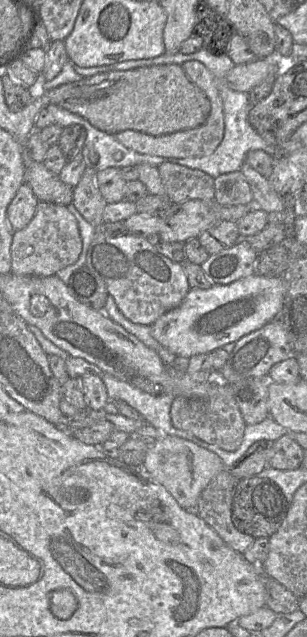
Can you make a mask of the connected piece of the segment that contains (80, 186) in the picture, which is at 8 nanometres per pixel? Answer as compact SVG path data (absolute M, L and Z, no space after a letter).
M86 168L79 183L73 188L71 202L85 220L99 227L104 223L103 211L107 202L101 195L95 180L95 170Z

